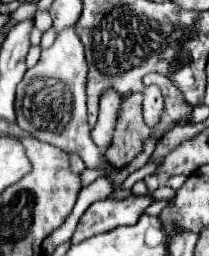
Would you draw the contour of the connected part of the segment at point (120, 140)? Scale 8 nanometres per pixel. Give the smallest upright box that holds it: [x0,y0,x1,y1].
[105,94,159,168]

